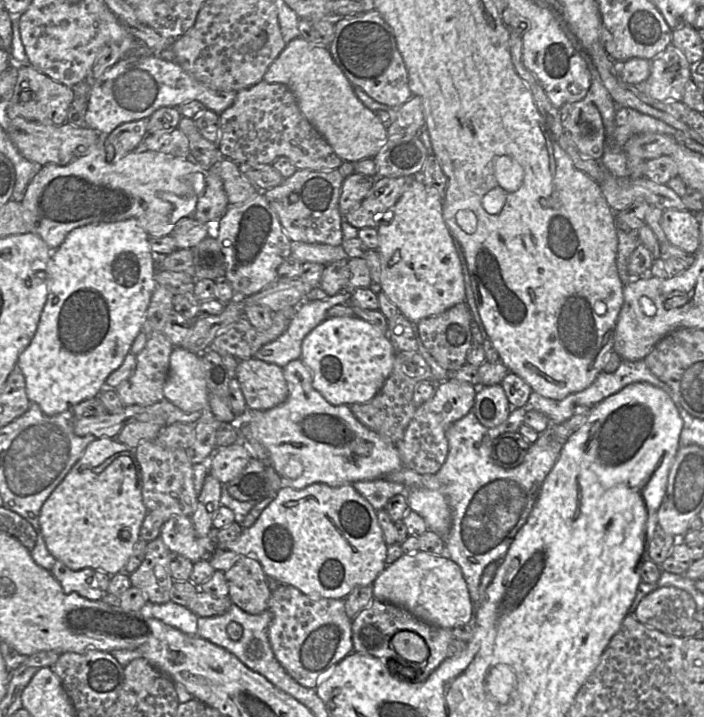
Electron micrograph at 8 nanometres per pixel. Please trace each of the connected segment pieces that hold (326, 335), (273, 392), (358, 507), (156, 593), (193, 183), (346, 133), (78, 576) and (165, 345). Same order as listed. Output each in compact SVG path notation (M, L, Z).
M356 316L327 318L302 342L301 360L312 372L312 386L332 405L371 400L392 372L397 351L387 333Z
M254 357L239 360L236 379L248 409L267 410L283 403L288 385L283 368Z
M312 483L302 489L294 489L292 487L283 486L273 497L272 501L262 511L256 522L249 528L243 528L240 536L229 542L217 543L213 555L209 559L210 565L218 571L226 571L230 569L235 562L244 556L256 559L263 568L264 574L273 578L281 584L292 585L299 589L302 593L308 595L312 599L332 598L345 599L351 591L359 586L373 584L377 576L386 567L387 544L384 541L383 532L377 518L377 510L363 497L352 484L344 484L341 486L329 486L325 483Z
M156 538L148 543L146 555L130 577L131 586L140 589L150 603L164 604L171 600L174 580L169 569L169 555L171 551Z
M101 136L100 140L98 140L97 143L89 147L87 154L74 158L69 164L65 166L54 164L47 164L45 166L42 166L26 187L24 197L21 200L21 204L24 210L28 211L32 215L31 233L38 235L51 250L56 250L63 243L66 236L75 228L89 224L118 222L130 218L137 219L139 225L150 237L168 236L178 227L178 225L181 225L184 221L197 221L200 223L211 224L213 229L213 224L215 224L215 222L224 214L226 209L229 207L227 196L220 177L212 173L209 169L203 168L201 165L193 161L190 157L188 159L182 159L167 156L160 152L143 150L140 152L129 152L129 154L121 158L116 163L108 163L106 161L105 136Z
M297 37L286 44L283 51L268 67L263 79L267 83L284 84L293 92L302 114L343 161L354 163L362 159L374 158L388 139L387 125L358 99L354 93L354 86L335 63L328 47Z
M56 560L51 573L66 594L75 592L89 600L101 600L106 594L106 591L102 591L96 585L95 571L93 569L84 568L79 571L73 571L62 562Z
M163 333L148 337L145 347L136 355L135 372L116 388L125 406L150 406L165 399L163 388L173 348Z

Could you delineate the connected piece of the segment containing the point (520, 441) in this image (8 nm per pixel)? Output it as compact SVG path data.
M507 432L493 441L491 458L496 465L513 469L524 461L530 445L519 432Z

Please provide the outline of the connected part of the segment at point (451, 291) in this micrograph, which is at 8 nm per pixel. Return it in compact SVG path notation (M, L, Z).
M415 177L413 183L394 205L391 220L381 223L376 229L378 233L376 250L381 262L381 291L408 320L417 324L423 318L440 314L466 301L460 259L443 219L443 198L425 185L420 177Z

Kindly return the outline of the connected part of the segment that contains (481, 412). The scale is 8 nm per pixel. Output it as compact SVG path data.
M501 385L478 387L473 410L483 426L499 426L508 419L512 409Z

